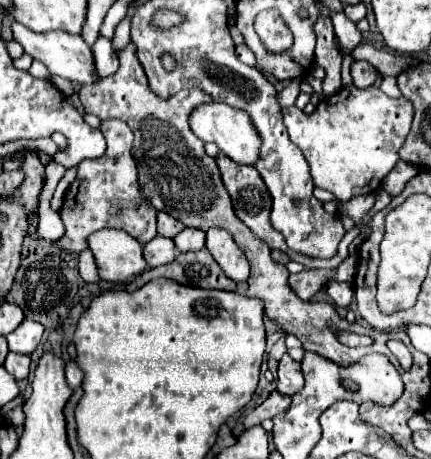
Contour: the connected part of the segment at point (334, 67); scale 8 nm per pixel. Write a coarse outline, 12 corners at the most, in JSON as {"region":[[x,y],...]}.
{"region":[[328,17],[314,25],[314,61],[326,69],[324,95],[340,91],[342,55]]}

